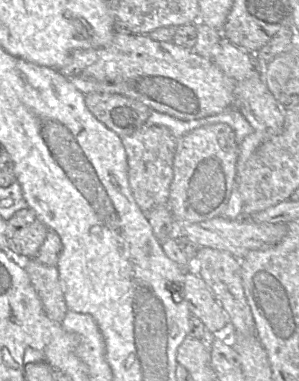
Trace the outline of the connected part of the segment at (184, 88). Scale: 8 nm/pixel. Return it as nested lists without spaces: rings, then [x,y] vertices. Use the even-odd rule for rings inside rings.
[[[116,33],[107,46],[75,50],[58,71],[84,95],[92,92],[120,94],[144,104],[151,111],[181,120],[201,119],[234,107],[235,81],[227,77],[211,59],[205,59],[172,41],[152,40],[149,34]]]

